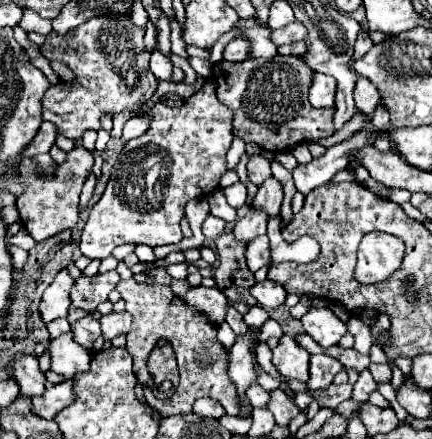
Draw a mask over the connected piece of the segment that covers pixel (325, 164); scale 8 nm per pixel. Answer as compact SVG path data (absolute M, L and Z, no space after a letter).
M357 132L351 140L345 140L333 148L329 148L323 156L313 158L309 164L299 164L293 170L295 188L301 194L309 194L321 184L327 184L331 176L335 176L339 170L345 170L349 166L349 152L353 148L361 148L365 144L371 144L377 138L379 132Z

